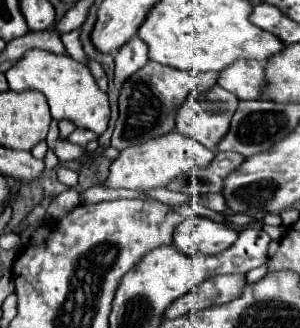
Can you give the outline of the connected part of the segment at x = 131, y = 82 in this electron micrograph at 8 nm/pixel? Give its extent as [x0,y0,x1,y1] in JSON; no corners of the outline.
[112,61,218,151]

